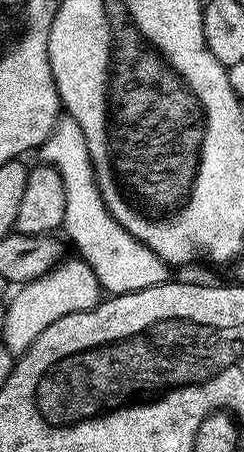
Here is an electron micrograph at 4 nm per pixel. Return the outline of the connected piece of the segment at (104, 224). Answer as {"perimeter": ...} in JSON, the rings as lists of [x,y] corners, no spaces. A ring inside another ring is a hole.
{"perimeter":[[[64,115],[57,120],[52,134],[40,144],[39,160],[52,165],[62,175],[62,187],[66,189],[66,215],[62,233],[72,240],[79,260],[85,261],[94,271],[101,290],[108,295],[133,293],[146,287],[161,285],[169,280],[170,267],[150,247],[143,245],[130,231],[123,229],[110,215],[94,175],[94,163],[90,163],[90,147],[86,147],[86,135],[73,117]]]}

